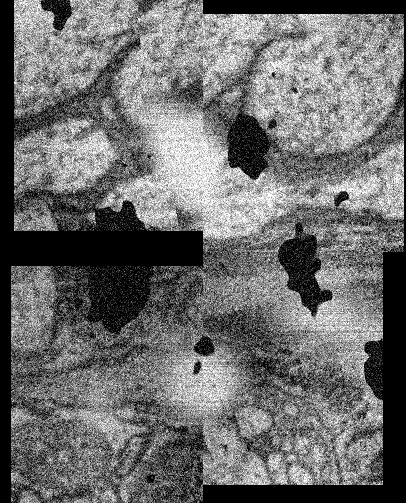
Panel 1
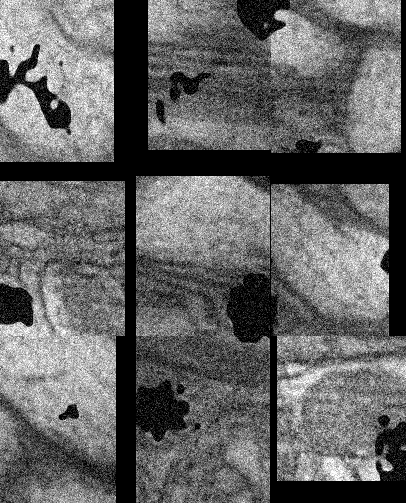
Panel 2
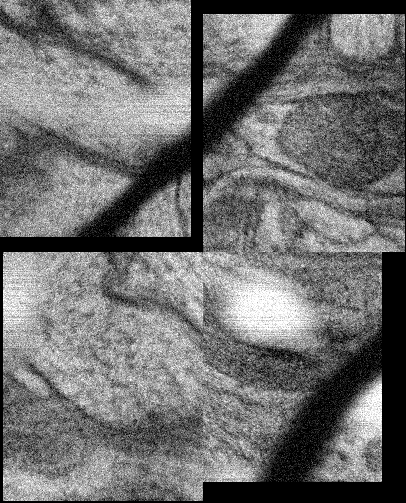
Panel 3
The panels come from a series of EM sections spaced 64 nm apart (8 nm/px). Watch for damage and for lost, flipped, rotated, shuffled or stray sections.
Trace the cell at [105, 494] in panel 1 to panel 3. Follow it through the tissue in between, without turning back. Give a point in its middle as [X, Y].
[269, 249]

